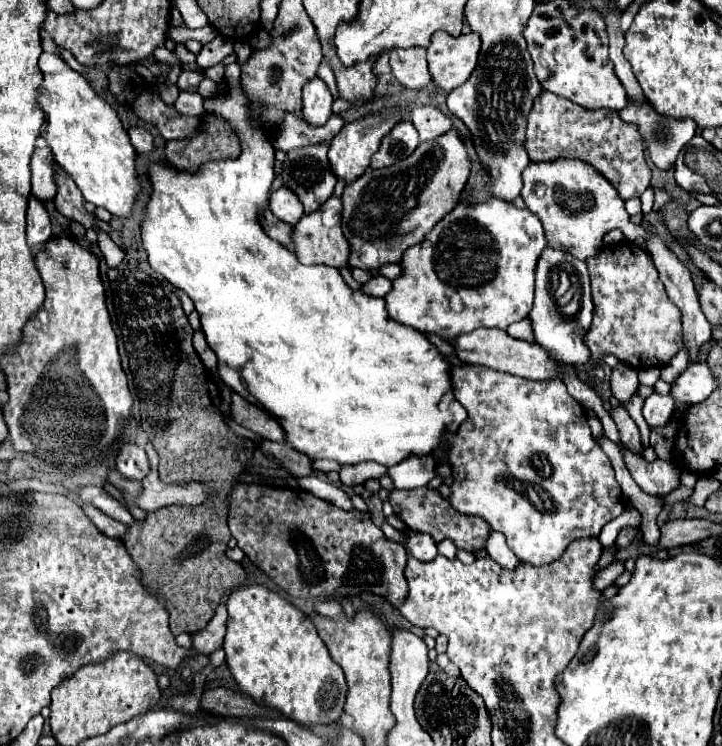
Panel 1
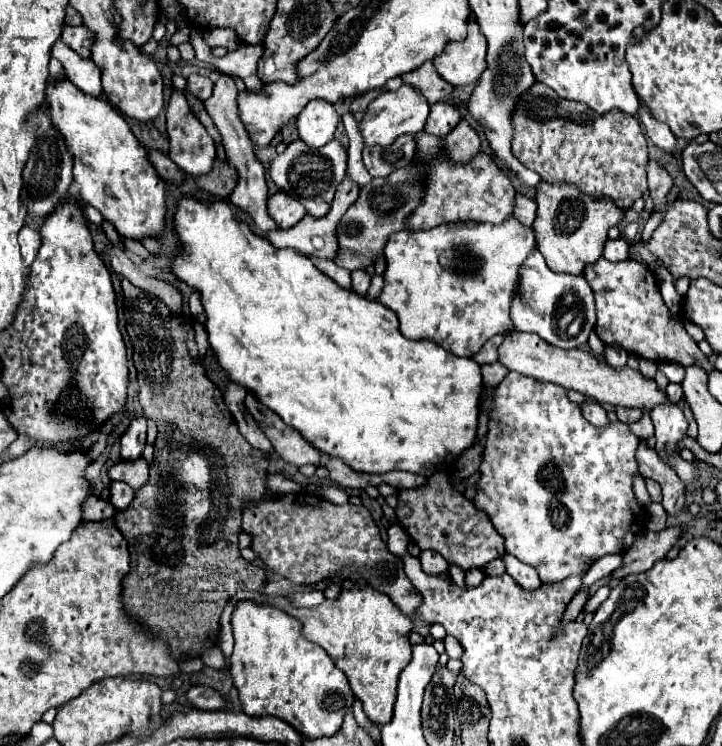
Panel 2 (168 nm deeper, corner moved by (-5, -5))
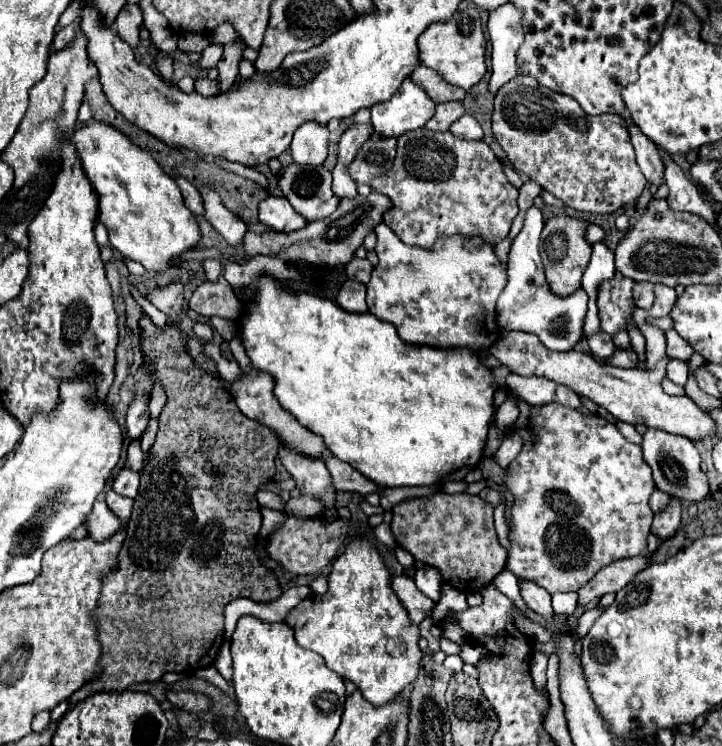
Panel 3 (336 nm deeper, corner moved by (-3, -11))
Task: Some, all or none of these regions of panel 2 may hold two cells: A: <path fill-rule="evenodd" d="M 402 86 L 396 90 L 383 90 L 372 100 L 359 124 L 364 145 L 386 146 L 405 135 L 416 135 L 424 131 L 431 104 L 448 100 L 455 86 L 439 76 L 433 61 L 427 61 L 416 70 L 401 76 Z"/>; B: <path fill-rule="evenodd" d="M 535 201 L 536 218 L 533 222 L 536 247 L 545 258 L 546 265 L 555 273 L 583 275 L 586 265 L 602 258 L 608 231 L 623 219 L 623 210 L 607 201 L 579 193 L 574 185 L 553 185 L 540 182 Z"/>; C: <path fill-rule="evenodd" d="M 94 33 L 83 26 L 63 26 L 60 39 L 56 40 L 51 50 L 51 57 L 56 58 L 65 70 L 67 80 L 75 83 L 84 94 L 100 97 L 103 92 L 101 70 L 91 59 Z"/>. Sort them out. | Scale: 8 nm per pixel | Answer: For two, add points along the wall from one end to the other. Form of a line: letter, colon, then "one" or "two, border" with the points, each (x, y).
A: two, border (404, 84), (407, 83), (415, 87), (430, 104)
B: one
C: two, border (60, 38), (80, 56), (90, 59)

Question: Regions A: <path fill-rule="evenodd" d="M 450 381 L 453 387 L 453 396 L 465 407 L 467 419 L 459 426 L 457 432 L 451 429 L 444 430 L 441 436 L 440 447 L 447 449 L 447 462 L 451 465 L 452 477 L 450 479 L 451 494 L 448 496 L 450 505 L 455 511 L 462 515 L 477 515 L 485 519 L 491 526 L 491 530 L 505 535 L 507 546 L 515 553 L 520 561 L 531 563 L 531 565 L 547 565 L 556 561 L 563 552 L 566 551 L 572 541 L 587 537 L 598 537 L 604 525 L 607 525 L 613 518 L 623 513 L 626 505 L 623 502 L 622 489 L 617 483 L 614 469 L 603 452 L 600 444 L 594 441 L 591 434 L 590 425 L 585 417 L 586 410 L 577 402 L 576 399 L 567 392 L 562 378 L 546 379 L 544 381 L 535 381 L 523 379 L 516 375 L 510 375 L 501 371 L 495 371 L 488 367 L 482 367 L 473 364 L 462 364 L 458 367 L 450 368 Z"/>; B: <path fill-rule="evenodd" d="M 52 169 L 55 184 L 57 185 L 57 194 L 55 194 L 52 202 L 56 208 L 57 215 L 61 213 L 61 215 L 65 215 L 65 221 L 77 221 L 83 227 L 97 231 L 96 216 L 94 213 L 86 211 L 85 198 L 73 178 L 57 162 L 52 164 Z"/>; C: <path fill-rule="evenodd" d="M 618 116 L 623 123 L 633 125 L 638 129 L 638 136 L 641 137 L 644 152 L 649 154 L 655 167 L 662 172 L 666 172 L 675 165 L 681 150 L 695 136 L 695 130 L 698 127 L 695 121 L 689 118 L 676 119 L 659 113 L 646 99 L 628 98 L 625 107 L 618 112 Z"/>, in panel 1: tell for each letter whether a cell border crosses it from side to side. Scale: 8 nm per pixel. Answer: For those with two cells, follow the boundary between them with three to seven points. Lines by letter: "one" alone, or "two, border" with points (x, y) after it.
A: one
B: one
C: one

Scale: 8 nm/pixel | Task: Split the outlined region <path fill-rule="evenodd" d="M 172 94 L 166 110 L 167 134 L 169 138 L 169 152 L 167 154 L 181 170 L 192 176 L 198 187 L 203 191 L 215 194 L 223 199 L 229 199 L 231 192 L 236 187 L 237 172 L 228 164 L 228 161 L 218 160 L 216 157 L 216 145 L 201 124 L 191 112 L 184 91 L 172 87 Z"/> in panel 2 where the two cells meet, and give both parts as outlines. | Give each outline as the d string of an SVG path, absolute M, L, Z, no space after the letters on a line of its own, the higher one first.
M172 87L172 94L166 110L167 134L169 138L169 152L167 154L181 170L187 172L187 175L195 177L204 177L212 171L214 161L216 161L216 145L212 138L206 132L206 128L201 124L195 115L191 112L188 100L184 91Z
M216 159L212 171L204 177L195 177L195 182L203 191L215 194L223 199L229 199L231 192L236 187L237 172L228 164L228 161Z

